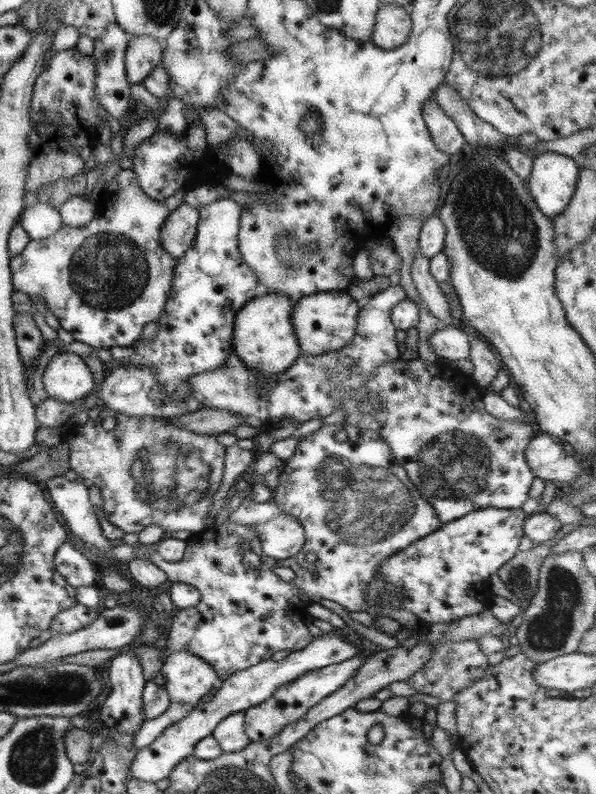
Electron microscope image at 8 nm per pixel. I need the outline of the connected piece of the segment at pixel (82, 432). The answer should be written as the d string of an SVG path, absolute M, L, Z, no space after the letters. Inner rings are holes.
M108 408L103 409L96 419L87 419L85 425L82 427L69 427L69 431L61 435L62 440L67 441L70 444L69 459L67 459L67 464L69 464L68 470L73 470L75 472L78 480L84 480L92 482L92 485L100 490L100 495L102 498L102 508L100 514L105 517L115 528L119 528L123 534L138 533L144 526L155 524L159 525L164 532L167 531L189 531L190 533L199 533L204 530L202 526L209 520L214 522L213 518L208 516L208 508L212 503L212 496L214 492L219 488L222 483L222 474L224 471L224 456L226 448L217 443L215 436L207 434L195 434L194 432L189 432L184 428L179 426L171 426L164 419L155 416L142 416L141 418L133 418L132 416L125 416L124 414L119 414L118 412L113 412ZM104 418L113 418L115 420L115 425L111 430L105 431L101 427L101 421Z

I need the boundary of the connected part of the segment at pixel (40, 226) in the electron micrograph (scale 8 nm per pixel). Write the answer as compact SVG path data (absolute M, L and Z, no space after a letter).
M38 200L35 205L21 210L18 225L28 234L30 241L37 241L55 234L61 229L62 221L57 209Z

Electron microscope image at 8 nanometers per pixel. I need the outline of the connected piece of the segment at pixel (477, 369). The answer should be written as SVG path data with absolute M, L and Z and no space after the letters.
M469 336L468 345L469 354L467 359L473 365L473 371L469 377L475 385L485 391L491 384L491 380L495 378L497 370L500 369L501 362L495 358L495 354L490 350L491 346L486 341Z

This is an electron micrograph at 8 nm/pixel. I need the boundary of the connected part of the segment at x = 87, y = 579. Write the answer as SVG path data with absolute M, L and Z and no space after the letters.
M69 541L57 549L54 554L54 565L65 582L74 589L98 582L96 560L85 552L75 550Z

